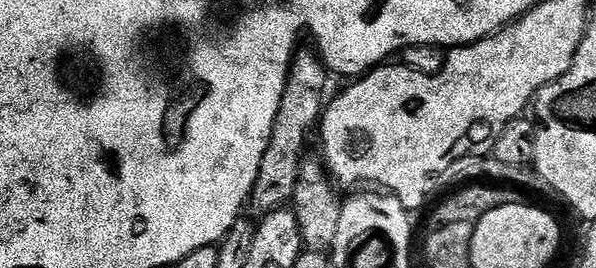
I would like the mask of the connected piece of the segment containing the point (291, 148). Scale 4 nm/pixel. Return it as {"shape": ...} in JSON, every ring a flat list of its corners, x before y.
{"shape":[[296,50,291,59,291,68,287,74,287,88,281,97,281,105,277,109,277,121,273,121,273,133,269,137,269,145,265,149,265,157,261,157,261,169,257,173,255,187,249,200,250,210,262,217,270,211,286,208,294,200,299,170,305,158,303,150,307,147,307,138,313,135,320,122,325,106,323,94,327,91,329,72,323,65,322,58,314,50]]}

